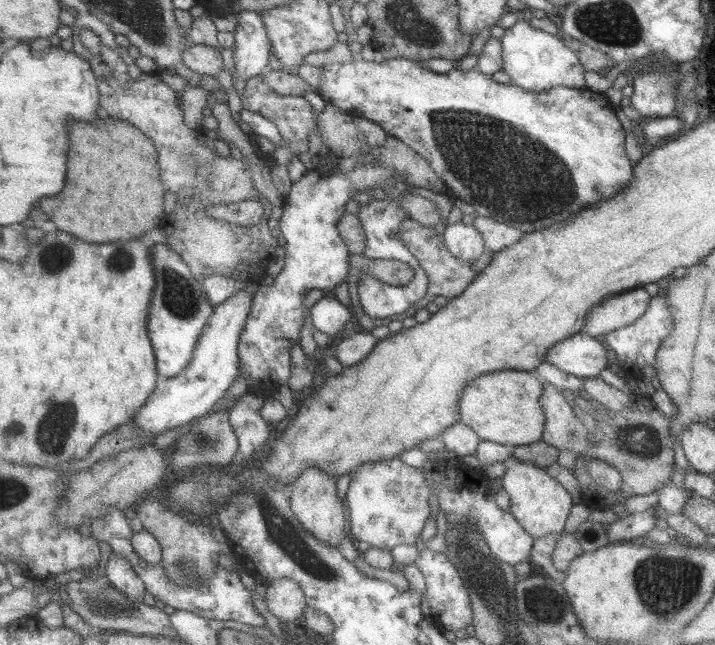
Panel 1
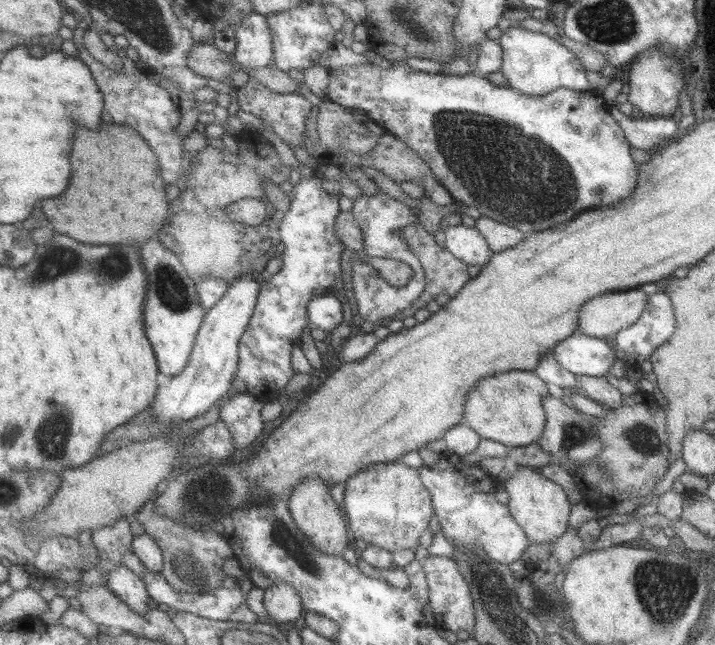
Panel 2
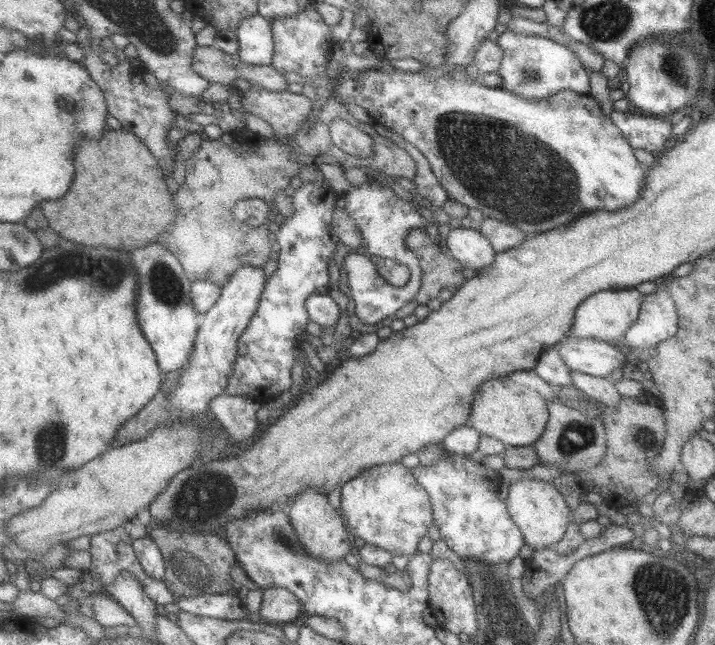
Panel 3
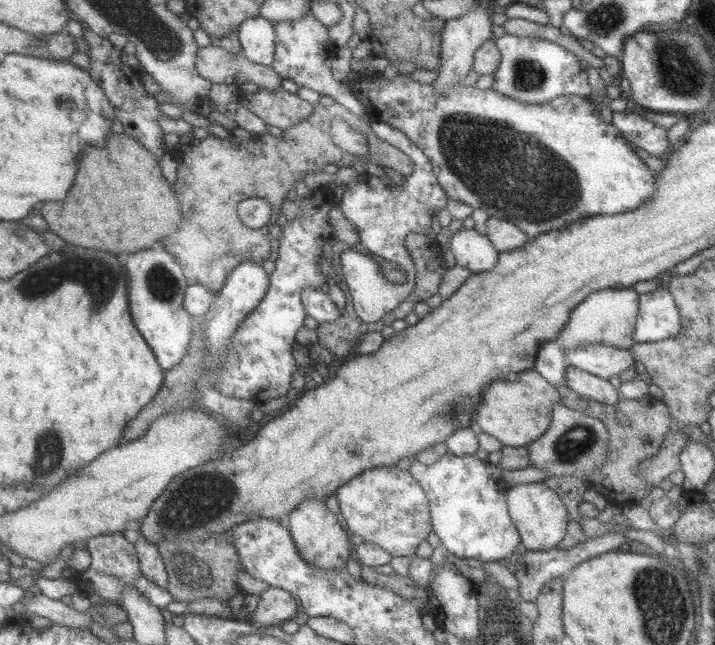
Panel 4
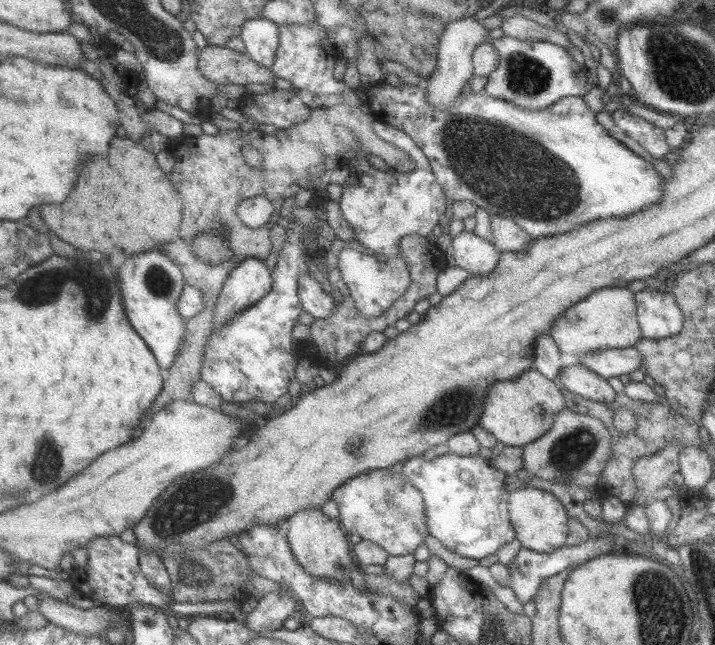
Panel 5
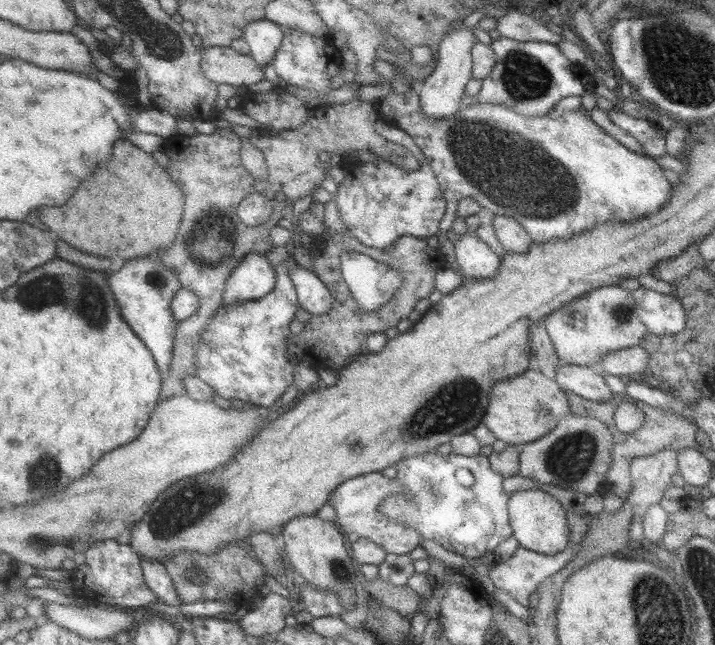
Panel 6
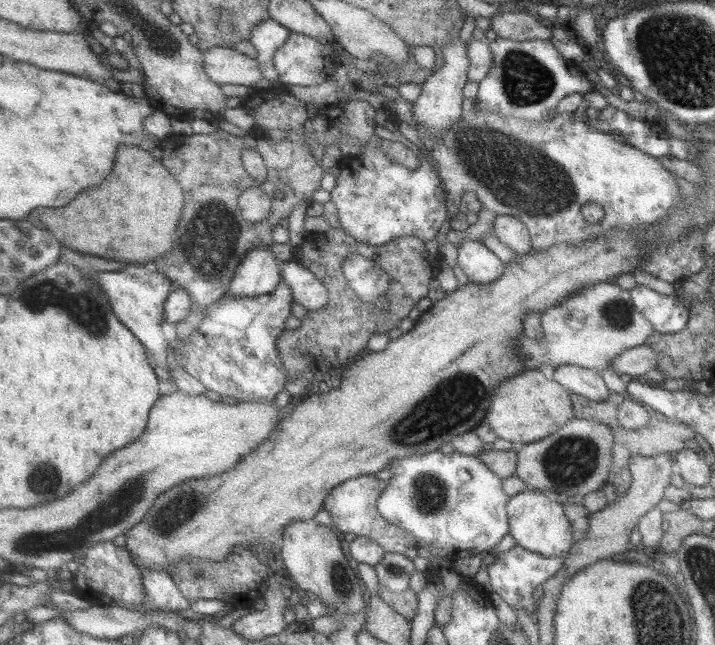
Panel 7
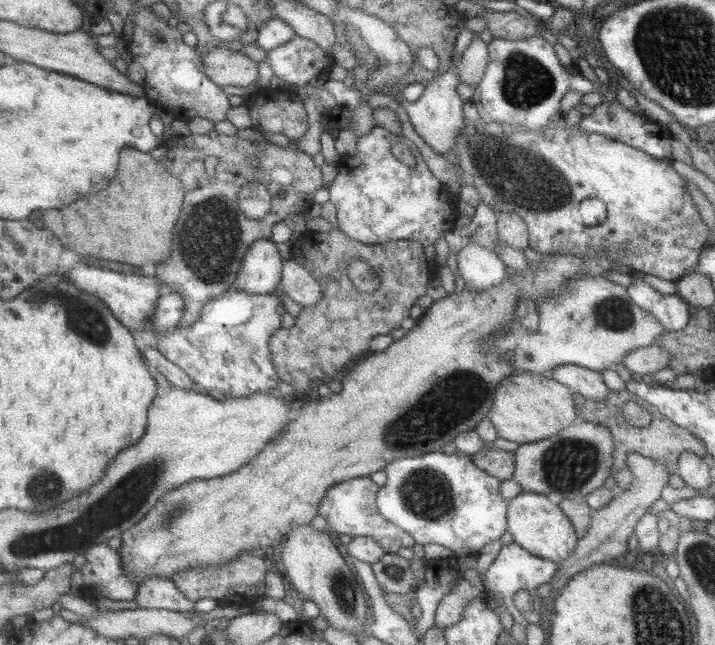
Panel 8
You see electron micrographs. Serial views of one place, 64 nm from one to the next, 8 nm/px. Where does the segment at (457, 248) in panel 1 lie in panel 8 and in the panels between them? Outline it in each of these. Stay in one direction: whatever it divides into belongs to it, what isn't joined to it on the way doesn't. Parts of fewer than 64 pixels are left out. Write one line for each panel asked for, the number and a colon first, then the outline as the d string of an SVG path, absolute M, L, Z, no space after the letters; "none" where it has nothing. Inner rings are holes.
2: M451 226L445 232L447 250L451 250L465 266L487 266L493 250L489 248L485 236L477 228Z
3: M457 228L449 232L447 246L451 250L451 256L455 256L463 268L491 268L495 262L495 248L483 236L477 228Z
4: M465 228L451 238L451 252L455 254L457 264L473 274L495 268L499 260L499 252L487 236Z
5: M465 230L453 238L453 256L457 266L469 272L469 278L487 276L499 264L499 250L493 242Z
6: M467 232L455 244L455 258L461 274L467 280L487 280L497 276L501 268L501 258L483 240Z
7: M463 240L457 252L457 264L469 282L493 284L505 272L503 260L499 260L499 256L495 256L483 242Z
8: M467 244L459 252L459 268L457 272L461 274L465 282L465 290L469 292L481 292L481 290L491 290L499 286L505 280L505 262L495 256L495 252L483 248L483 246L473 246Z

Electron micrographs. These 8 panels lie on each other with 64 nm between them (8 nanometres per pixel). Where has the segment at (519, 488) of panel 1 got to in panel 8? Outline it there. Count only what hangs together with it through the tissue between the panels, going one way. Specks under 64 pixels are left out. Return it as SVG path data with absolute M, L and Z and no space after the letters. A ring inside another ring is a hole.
M521 492L507 504L507 530L513 536L513 542L531 552L533 556L539 556L543 560L551 562L563 562L569 558L579 542L579 536L571 524L571 520L565 518L565 514L559 510L557 504L551 504L545 496L539 496L535 492Z

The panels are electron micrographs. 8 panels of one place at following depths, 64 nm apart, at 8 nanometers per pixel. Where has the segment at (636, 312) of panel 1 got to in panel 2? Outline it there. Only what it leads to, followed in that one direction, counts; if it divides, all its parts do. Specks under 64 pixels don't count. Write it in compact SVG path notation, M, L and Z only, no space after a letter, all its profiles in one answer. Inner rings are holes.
M639 288L599 294L579 308L575 332L599 340L611 340L623 328L637 322L645 304L647 296Z

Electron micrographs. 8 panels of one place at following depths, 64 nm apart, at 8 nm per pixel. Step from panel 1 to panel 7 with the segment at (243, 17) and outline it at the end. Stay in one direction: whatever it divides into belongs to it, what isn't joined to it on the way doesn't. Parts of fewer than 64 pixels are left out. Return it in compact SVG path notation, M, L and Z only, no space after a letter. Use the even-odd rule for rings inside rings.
M265 20L253 30L253 38L249 42L253 42L253 46L257 46L259 50L257 60L265 74L265 80L269 82L281 80L279 70L275 68L275 54L279 52L281 46L287 44L291 34L293 32L287 26L281 26L277 20Z

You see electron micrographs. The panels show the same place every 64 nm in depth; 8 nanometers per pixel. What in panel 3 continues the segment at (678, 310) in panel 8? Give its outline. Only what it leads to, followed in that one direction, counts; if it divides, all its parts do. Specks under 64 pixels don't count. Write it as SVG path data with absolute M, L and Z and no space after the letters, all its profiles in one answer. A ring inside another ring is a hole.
M661 286L643 298L639 318L625 332L627 350L649 350L677 334L677 308Z

